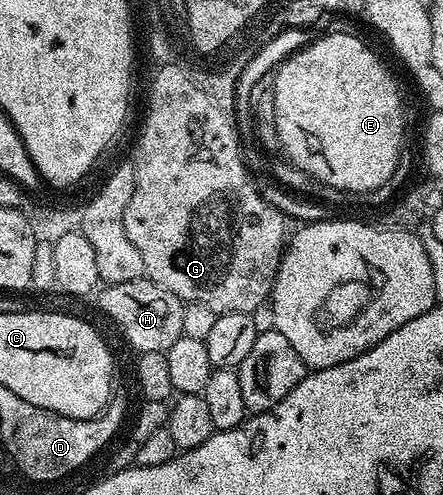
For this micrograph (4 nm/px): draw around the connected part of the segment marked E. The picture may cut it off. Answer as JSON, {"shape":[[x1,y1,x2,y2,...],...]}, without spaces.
{"shape":[[326,32,325,37,318,41,310,43,306,49,301,49,297,54,289,55,281,61,276,70,274,79,274,123,278,131,280,148,285,148,284,155,287,161,296,169,301,169,307,176,321,182,324,185,330,185,331,188,337,188,348,195,362,195,375,188,381,188,392,177,396,165,400,161,400,155,403,148,401,140,405,137,405,117,401,114,401,93,397,90,397,85,393,82,391,74,385,70,385,65,360,41,357,33,353,34,335,34]]}

